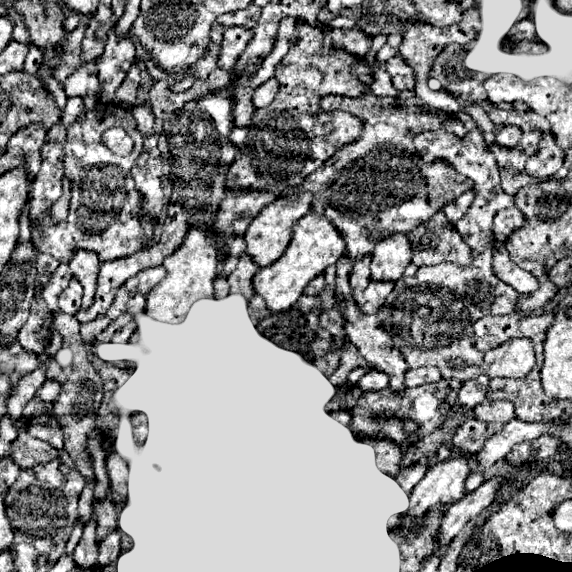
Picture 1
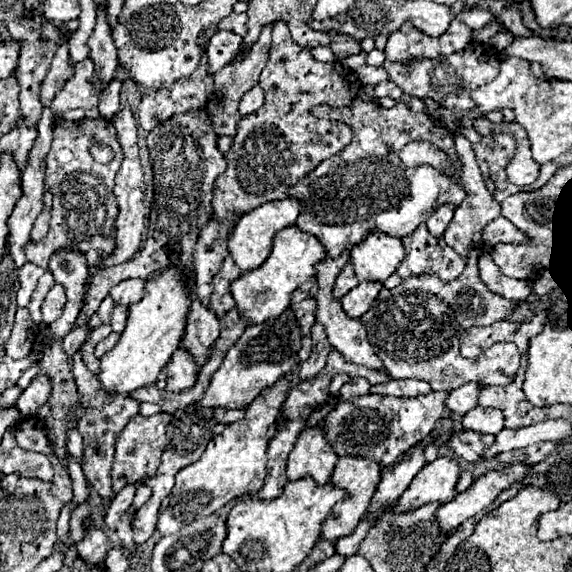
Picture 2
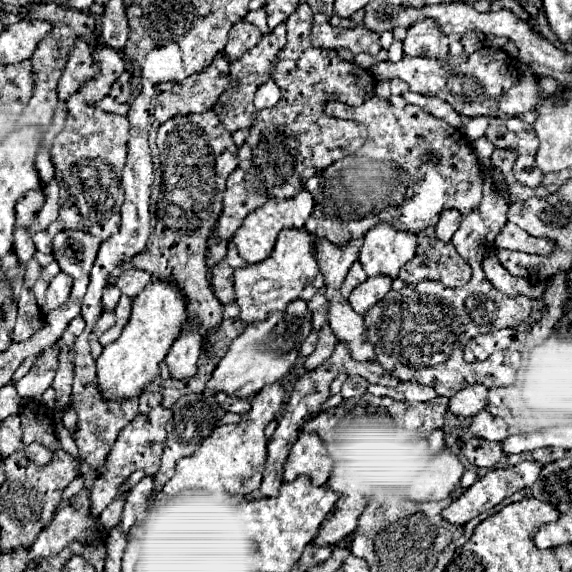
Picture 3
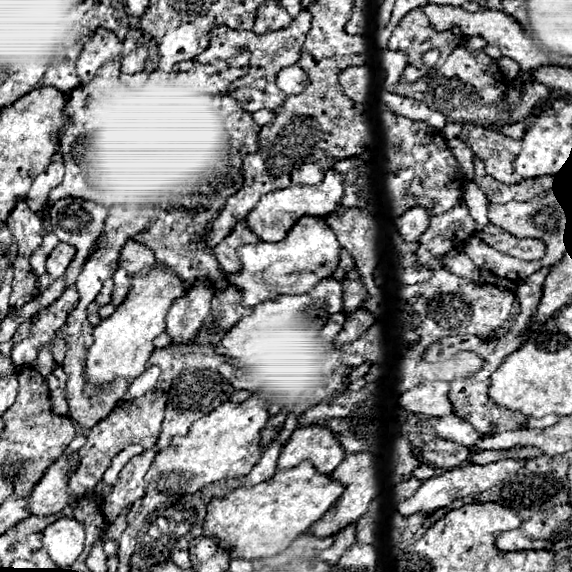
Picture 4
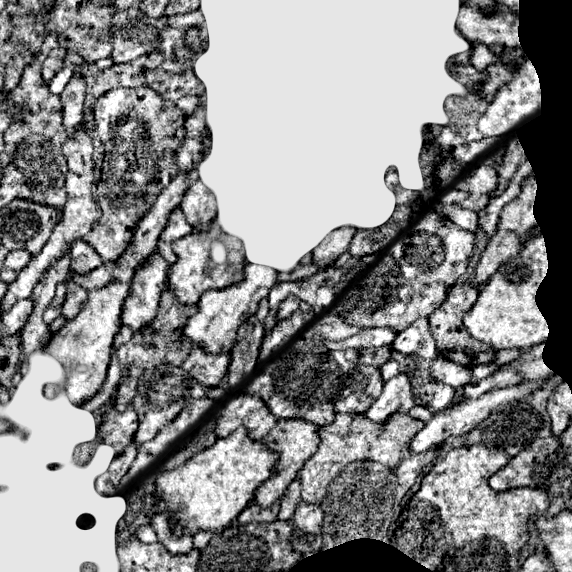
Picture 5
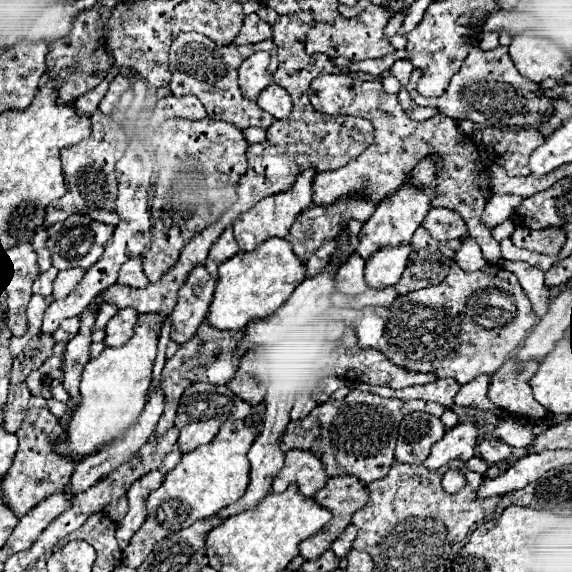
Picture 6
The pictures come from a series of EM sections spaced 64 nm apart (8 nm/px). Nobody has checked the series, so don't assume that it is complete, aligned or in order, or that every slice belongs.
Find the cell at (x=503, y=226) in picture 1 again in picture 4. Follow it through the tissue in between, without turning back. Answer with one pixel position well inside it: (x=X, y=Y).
(x=524, y=249)

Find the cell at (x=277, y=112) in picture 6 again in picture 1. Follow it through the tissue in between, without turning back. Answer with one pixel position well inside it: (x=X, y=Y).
(x=266, y=95)

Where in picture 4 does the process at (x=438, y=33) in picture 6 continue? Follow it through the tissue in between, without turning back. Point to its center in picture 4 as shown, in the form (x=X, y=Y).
(x=414, y=37)

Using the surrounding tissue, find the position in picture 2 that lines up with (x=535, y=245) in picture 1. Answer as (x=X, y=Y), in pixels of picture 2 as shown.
(x=519, y=254)

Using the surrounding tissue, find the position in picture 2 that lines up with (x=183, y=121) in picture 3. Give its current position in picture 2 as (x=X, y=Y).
(x=170, y=128)

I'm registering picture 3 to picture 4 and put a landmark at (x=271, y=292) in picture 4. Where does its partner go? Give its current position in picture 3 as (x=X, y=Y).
(x=257, y=310)

